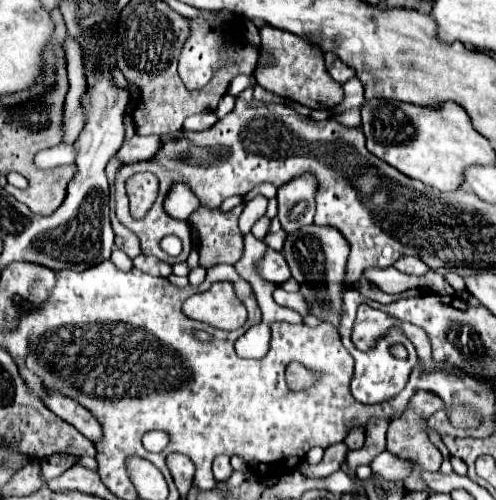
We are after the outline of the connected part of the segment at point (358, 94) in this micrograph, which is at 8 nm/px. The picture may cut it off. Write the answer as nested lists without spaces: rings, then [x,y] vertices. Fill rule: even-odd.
[[[351,77],[349,81],[343,83],[345,89],[345,97],[343,97],[343,111],[349,111],[353,107],[359,107],[363,103],[363,85],[359,81],[359,77]]]

